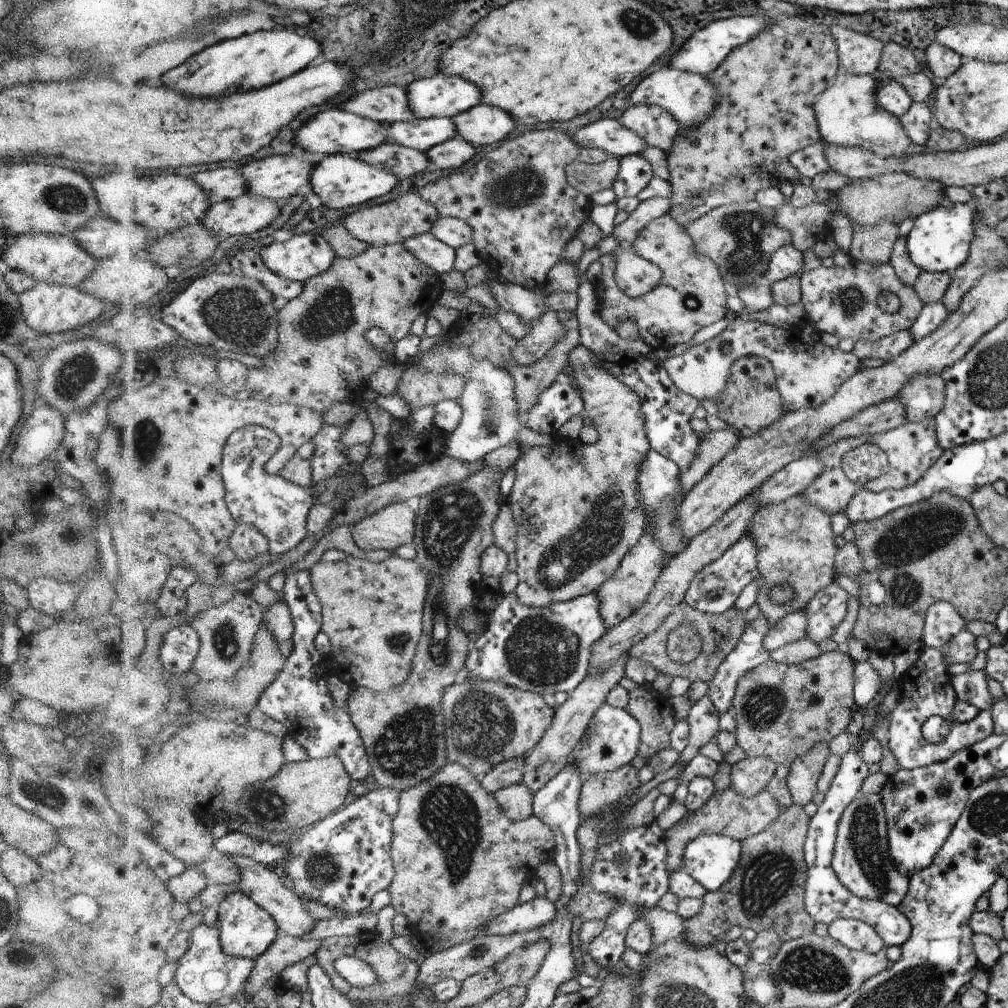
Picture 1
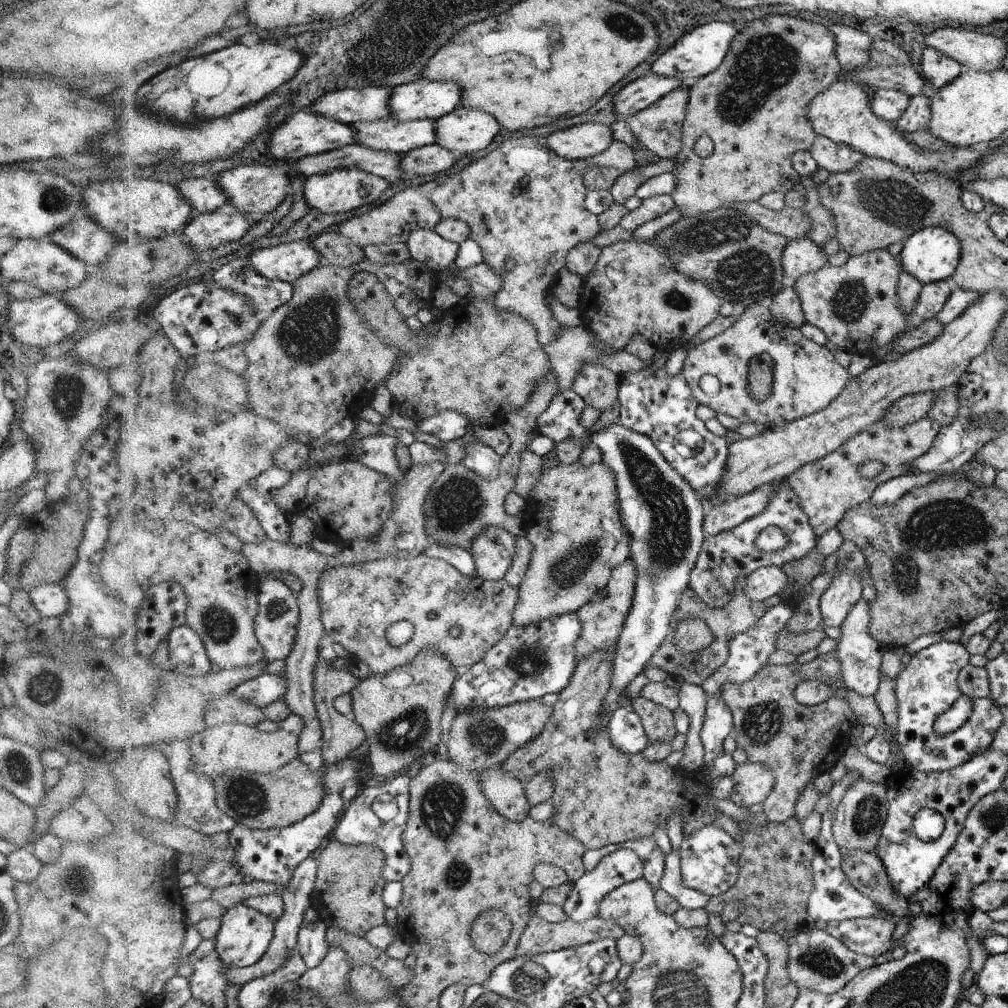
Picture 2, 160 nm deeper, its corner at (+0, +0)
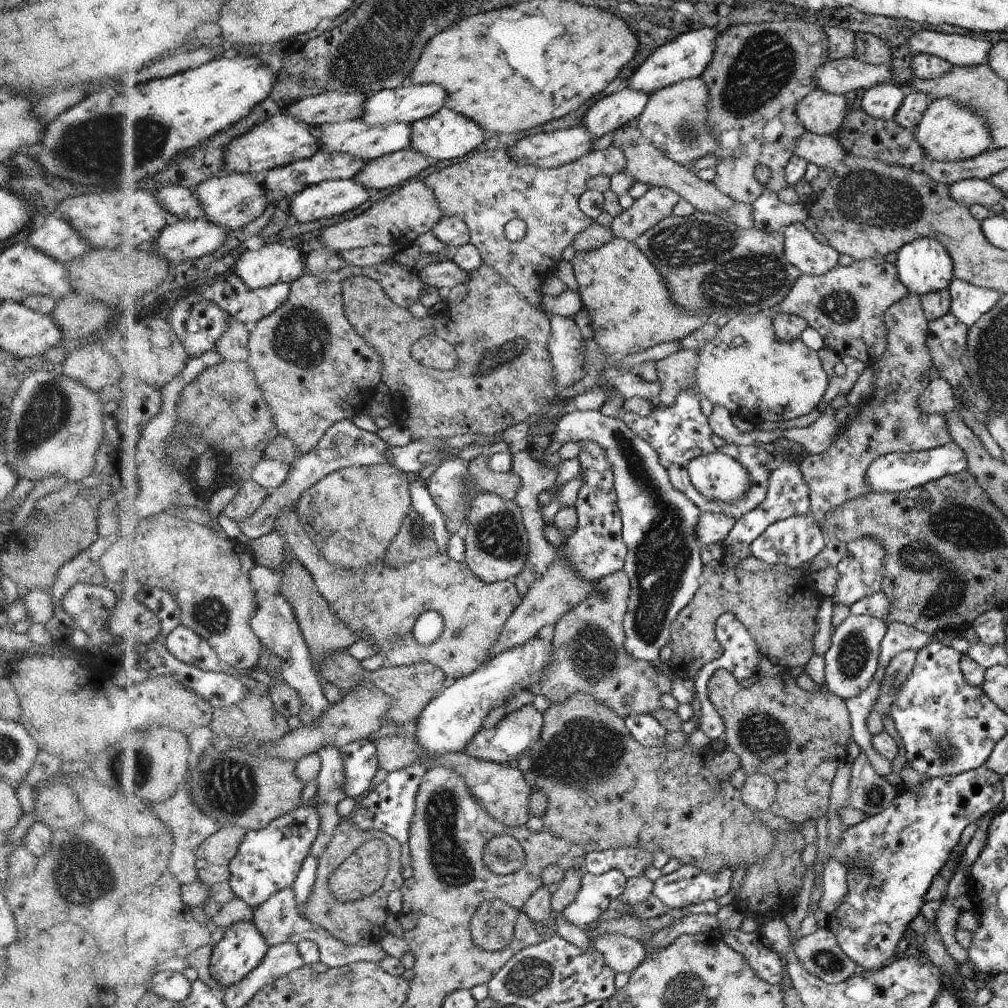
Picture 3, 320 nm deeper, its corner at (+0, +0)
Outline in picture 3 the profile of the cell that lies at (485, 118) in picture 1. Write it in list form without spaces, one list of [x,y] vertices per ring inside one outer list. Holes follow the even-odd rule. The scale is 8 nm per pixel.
[[[445,106],[435,112],[434,115],[427,116],[426,119],[420,119],[410,126],[412,130],[408,149],[422,153],[425,157],[430,158],[432,162],[462,158],[462,156],[476,150],[476,147],[480,146],[483,140],[489,136],[487,132],[484,132],[482,126]]]

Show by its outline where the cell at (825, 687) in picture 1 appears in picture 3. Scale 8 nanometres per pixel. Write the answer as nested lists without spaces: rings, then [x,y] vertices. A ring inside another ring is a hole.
[[[718,670],[711,676],[709,699],[724,721],[726,750],[738,756],[746,776],[758,773],[768,775],[776,782],[776,800],[769,811],[793,823],[804,823],[817,820],[828,812],[832,780],[840,764],[847,762],[846,746],[851,738],[850,712],[839,696],[801,689],[794,684],[792,677],[784,673],[774,676],[762,674],[751,687],[742,687],[732,674]]]

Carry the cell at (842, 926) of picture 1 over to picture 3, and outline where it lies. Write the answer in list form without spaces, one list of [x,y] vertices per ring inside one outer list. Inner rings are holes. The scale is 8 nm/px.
[[[985,764],[976,770],[953,777],[934,777],[923,782],[920,795],[901,786],[897,797],[874,816],[844,828],[839,841],[832,845],[831,858],[847,870],[847,891],[834,911],[834,923],[828,924],[838,938],[840,948],[858,965],[859,970],[877,971],[894,956],[896,944],[904,936],[908,924],[920,914],[930,882],[948,861],[950,849],[958,844],[962,830],[974,820],[990,812],[1003,801],[1003,776]]]

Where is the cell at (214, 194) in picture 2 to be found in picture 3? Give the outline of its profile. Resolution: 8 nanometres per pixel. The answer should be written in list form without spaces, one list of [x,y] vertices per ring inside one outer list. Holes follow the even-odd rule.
[[[169,186],[156,191],[156,194],[158,194],[160,204],[180,221],[206,217],[207,212],[203,202],[199,201],[188,188]]]

